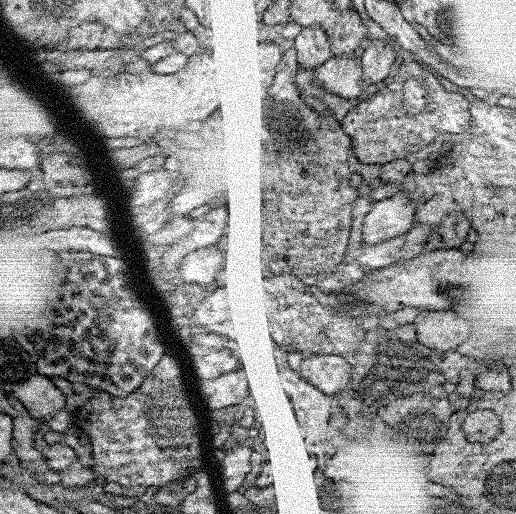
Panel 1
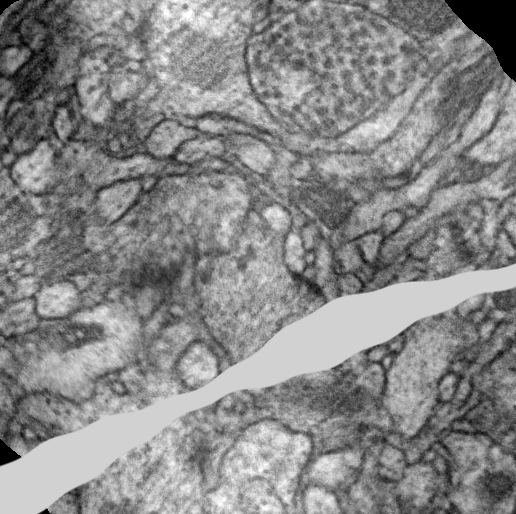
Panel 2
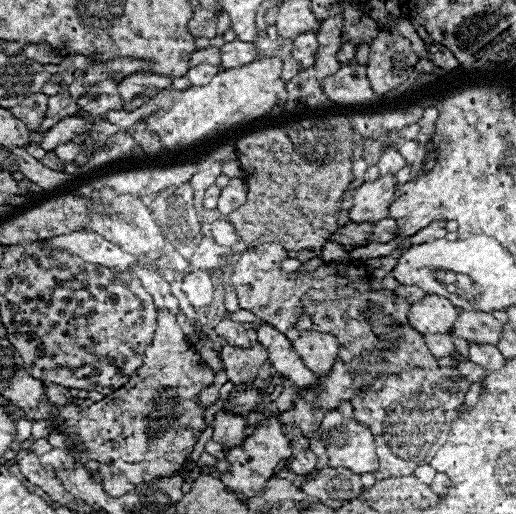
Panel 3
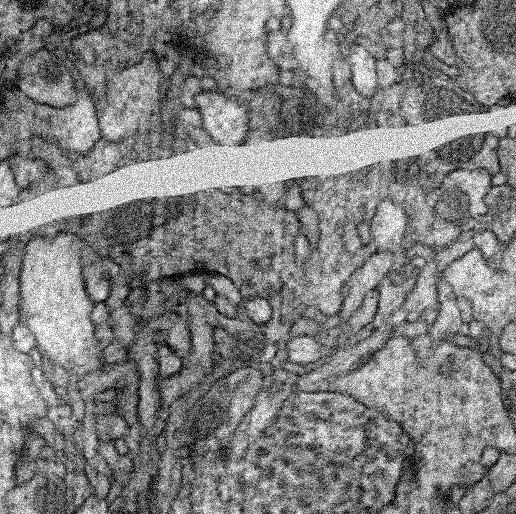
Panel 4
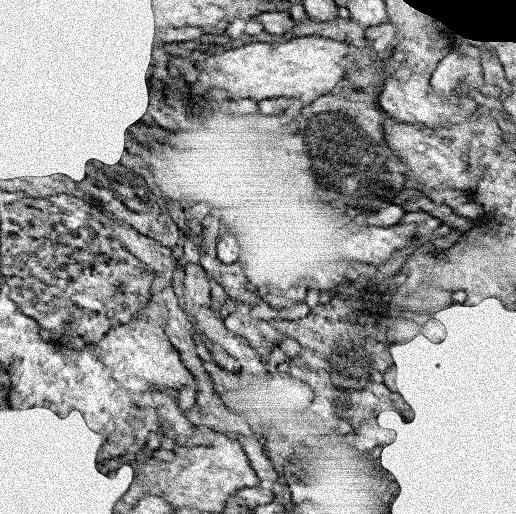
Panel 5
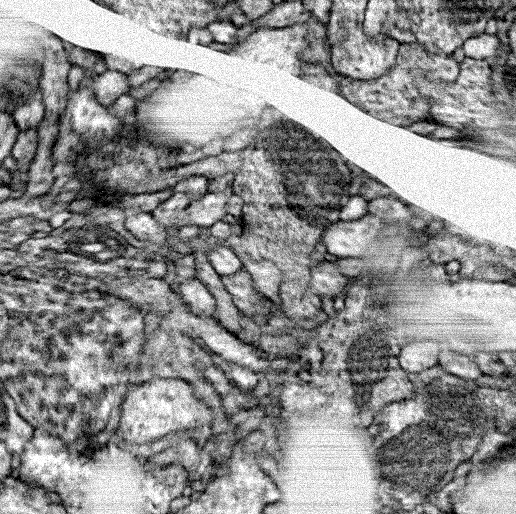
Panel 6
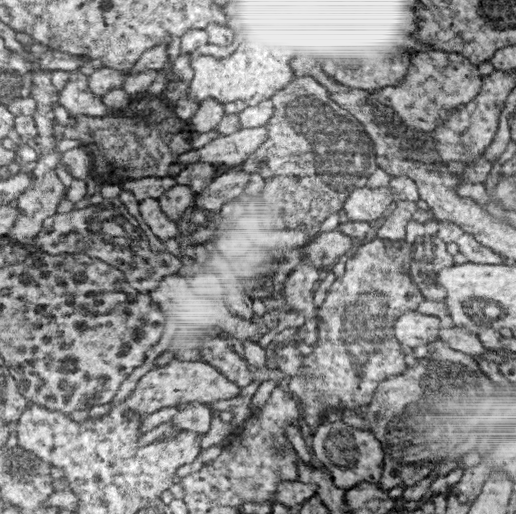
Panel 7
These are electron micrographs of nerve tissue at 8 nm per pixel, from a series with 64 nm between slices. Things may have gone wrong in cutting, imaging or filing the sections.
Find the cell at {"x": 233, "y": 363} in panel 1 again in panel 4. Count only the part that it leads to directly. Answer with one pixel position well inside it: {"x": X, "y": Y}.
{"x": 366, "y": 313}

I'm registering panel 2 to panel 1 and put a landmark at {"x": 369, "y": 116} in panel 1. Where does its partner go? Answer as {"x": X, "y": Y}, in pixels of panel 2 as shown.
{"x": 291, "y": 456}

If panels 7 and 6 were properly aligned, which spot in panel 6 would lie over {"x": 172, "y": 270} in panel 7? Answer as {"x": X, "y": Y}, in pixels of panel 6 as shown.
{"x": 156, "y": 277}

